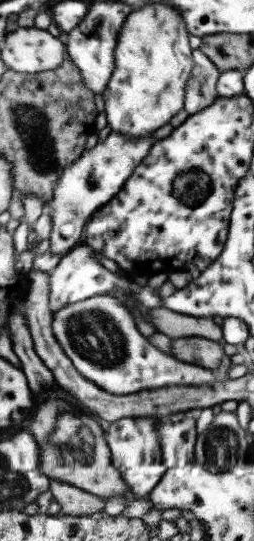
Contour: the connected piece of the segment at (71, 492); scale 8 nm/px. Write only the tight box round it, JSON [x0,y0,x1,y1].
[50,480,105,516]

